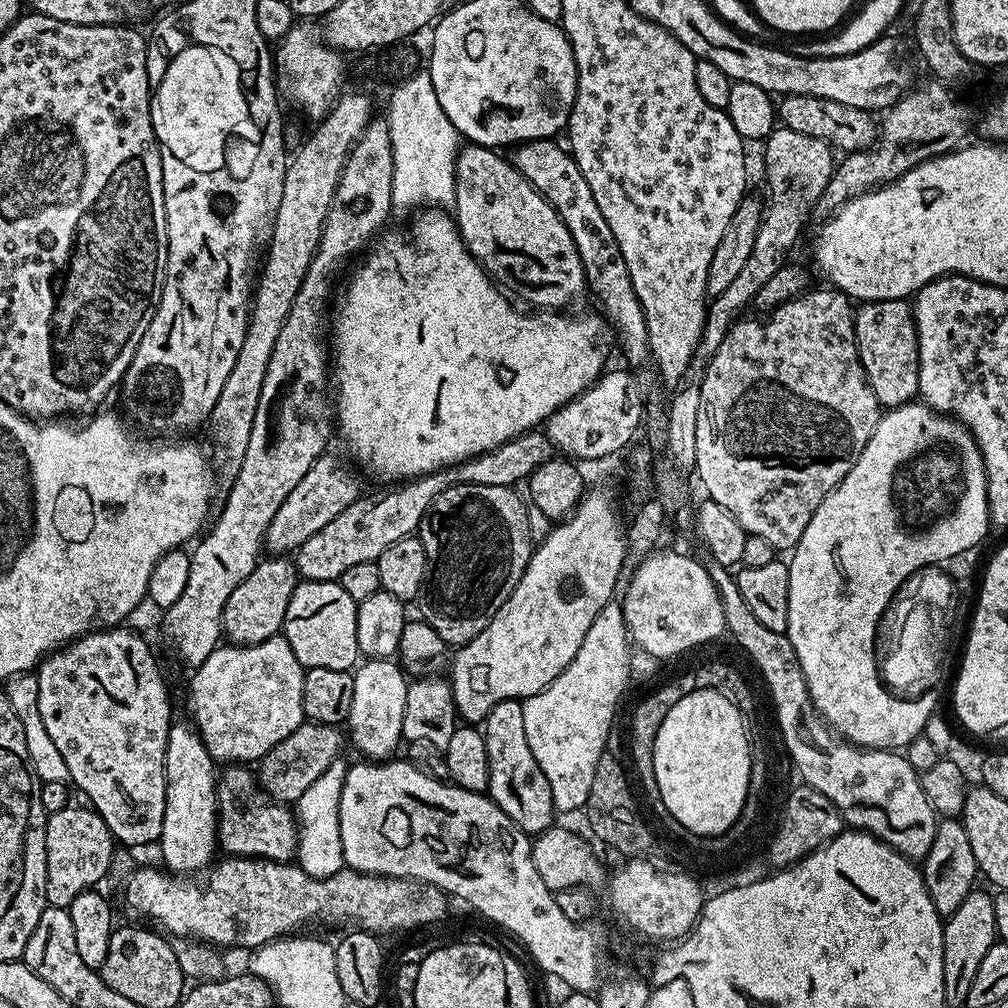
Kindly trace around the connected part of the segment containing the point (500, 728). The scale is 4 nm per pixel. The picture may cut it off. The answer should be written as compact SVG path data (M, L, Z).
M503 700L490 710L482 722L486 754L490 758L490 782L487 795L514 823L529 834L539 834L553 827L554 809L550 782L538 766L534 754L530 754L530 742L526 742L526 725L522 723L520 700Z

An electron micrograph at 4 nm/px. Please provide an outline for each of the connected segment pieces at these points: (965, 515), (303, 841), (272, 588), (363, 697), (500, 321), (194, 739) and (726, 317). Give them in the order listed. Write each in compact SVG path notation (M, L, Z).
M913 402L910 404L903 404L897 408L889 408L883 413L878 422L878 426L874 430L874 434L870 438L870 442L866 442L866 450L862 450L862 454L858 458L858 462L850 470L850 474L846 474L846 478L842 483L837 486L829 496L824 499L822 506L818 506L818 510L814 510L814 518L810 518L810 526L806 526L806 531L802 534L802 538L797 542L795 548L791 549L790 557L787 561L788 573L790 574L790 618L788 619L787 638L788 641L794 646L794 654L796 655L796 661L798 666L802 670L802 674L806 680L806 686L808 687L808 693L812 699L812 704L816 707L816 711L820 713L825 724L836 733L837 736L848 741L849 744L854 744L858 748L886 748L889 750L904 750L910 742L914 742L923 733L928 720L934 715L934 708L930 702L918 702L918 701L899 701L898 698L889 698L885 695L885 691L881 690L878 686L878 674L874 674L871 666L871 641L873 639L873 627L877 624L877 617L881 615L881 609L884 608L885 603L889 598L889 592L900 581L900 576L904 576L904 572L910 571L912 568L916 568L916 564L924 564L924 560L936 560L940 556L948 556L951 552L960 552L960 548L973 548L975 549L984 540L984 535L987 534L988 528L990 529L990 517L988 514L988 472L984 469L984 459L980 453L980 448L976 445L976 440L970 435L967 426L961 424L958 420L953 420L951 416L945 416L943 412L936 412L934 409L929 408L927 404L923 402Z
M337 758L334 762L330 762L330 766L326 766L326 770L294 805L298 829L295 859L302 871L319 880L338 874L341 868L345 867L342 838L338 826L338 802L342 798L342 782L346 782L348 769L349 765L343 764L343 759Z
M288 558L261 559L250 575L234 586L234 594L226 602L223 635L233 645L261 644L283 629L286 606L298 583L296 565Z
M392 658L365 659L355 669L354 698L350 702L346 728L352 731L352 744L364 755L361 757L383 762L402 744L402 714L406 714L408 685L403 667Z
M432 206L427 210L417 211L411 217L413 220L408 233L385 231L375 241L376 249L365 258L364 265L353 274L352 281L344 292L344 301L340 304L340 313L336 316L336 333L333 334L332 340L336 343L334 384L336 380L337 386L340 387L340 393L334 396L335 411L338 413L338 432L344 435L345 442L352 447L357 462L366 471L373 472L378 479L392 480L388 482L407 482L417 476L426 476L429 472L439 472L494 450L507 440L521 436L523 432L533 431L537 426L543 425L563 404L592 387L606 368L604 359L608 356L608 340L600 333L606 328L603 315L567 320L562 316L564 314L556 310L536 310L532 312L533 316L528 312L519 312L503 296L505 293L484 271L483 265L468 252L460 237L455 219L444 212L447 211Z
M173 723L166 742L164 773L166 774L166 814L162 818L162 834L158 841L163 867L173 874L196 874L213 863L212 855L218 852L218 805L216 785L218 772L212 755L206 750L200 733L191 723Z
M777 126L773 128L772 132L768 136L768 139L763 141L762 148L765 148L764 152L764 176L768 179L768 204L766 200L766 207L762 212L762 219L760 221L760 227L756 229L756 238L754 240L754 250L750 250L750 258L746 258L746 266L742 266L742 271L738 273L738 278L734 278L734 282L730 282L730 286L726 286L726 290L722 290L722 294L718 294L715 298L707 305L706 315L704 317L704 329L700 335L700 341L696 347L696 355L694 357L695 363L700 366L707 365L708 361L712 359L712 355L718 350L718 346L722 346L722 342L726 338L730 325L733 323L734 317L738 314L735 312L740 311L746 304L751 305L755 298L755 295L758 294L759 288L765 286L766 282L769 281L774 274L778 273L778 270L782 270L784 265L789 263L790 257L788 257L788 251L796 244L796 239L800 236L800 231L804 228L804 223L808 220L808 215L811 217L813 215L816 203L818 198L822 194L822 190L826 190L826 186L830 182L833 171L838 163L837 157L832 157L834 155L834 149L827 140L819 140L818 138L810 138L806 134L798 134L794 130L783 126Z

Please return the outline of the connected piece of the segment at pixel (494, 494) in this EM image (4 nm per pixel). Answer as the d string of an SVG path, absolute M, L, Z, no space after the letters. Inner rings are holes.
M452 484L426 510L418 529L426 550L424 586L418 597L423 623L429 624L445 645L468 644L498 614L518 586L534 551L534 537L528 521L528 504L515 487Z

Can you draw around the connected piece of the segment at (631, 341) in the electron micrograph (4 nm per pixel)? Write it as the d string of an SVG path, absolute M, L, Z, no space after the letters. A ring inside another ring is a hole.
M555 139L525 140L515 145L511 153L512 164L538 189L550 202L550 206L560 215L570 235L574 238L587 280L587 291L596 295L601 304L607 323L616 327L616 336L624 347L624 356L632 364L640 364L649 359L648 327L642 306L638 302L638 294L634 294L634 286L630 282L630 270L626 270L626 258L622 258L622 250L618 250L618 238L614 238L614 230L602 218L602 210L598 210L598 202L594 202L594 193L590 190L586 178L582 178L582 170L578 170L578 162L571 151L563 143L555 144Z

